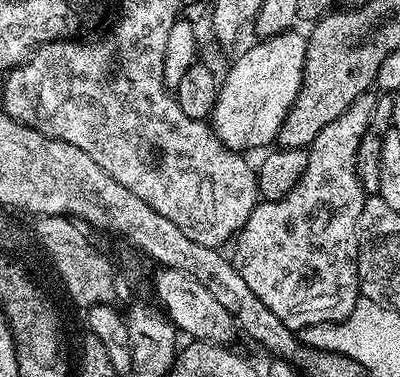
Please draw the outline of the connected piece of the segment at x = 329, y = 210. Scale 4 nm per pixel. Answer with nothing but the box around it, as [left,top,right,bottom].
[235,91,377,331]

